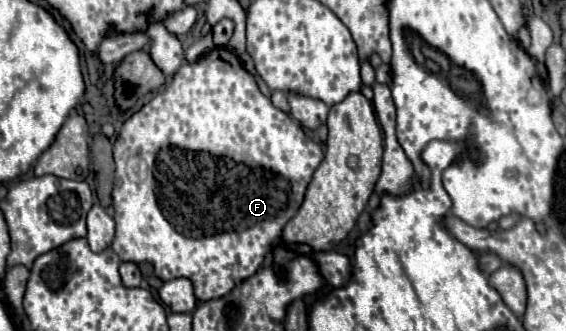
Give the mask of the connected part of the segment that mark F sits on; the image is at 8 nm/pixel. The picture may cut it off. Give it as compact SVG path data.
M227 47L211 49L203 59L195 63L185 63L167 85L165 93L155 95L147 105L143 105L137 113L133 113L121 127L121 137L117 135L115 141L115 187L113 187L113 207L115 207L115 253L121 261L135 261L135 263L151 263L155 267L155 275L163 281L175 277L187 277L195 285L195 297L205 303L211 299L225 297L237 285L241 285L247 277L255 275L261 263L265 261L267 251L271 249L273 241L279 239L285 223L297 213L303 201L303 193L313 177L313 171L323 159L323 151L319 144L303 133L301 125L291 119L281 109L275 109L271 101L259 91L253 75L241 67L239 57L229 51Z

